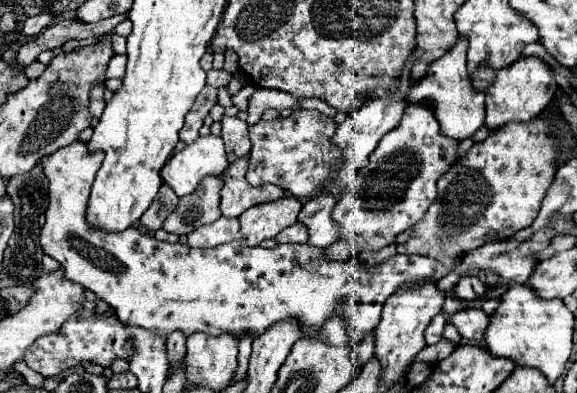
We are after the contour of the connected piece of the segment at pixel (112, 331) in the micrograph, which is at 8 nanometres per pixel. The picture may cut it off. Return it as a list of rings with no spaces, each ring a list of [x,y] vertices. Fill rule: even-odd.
[[[115,315],[109,319],[75,319],[65,321],[59,333],[53,333],[51,337],[39,337],[39,341],[35,341],[35,345],[31,345],[27,351],[25,363],[43,377],[51,377],[61,369],[75,367],[83,361],[93,361],[107,367],[117,357],[127,359],[127,349],[131,349],[131,337],[127,337],[127,329]]]

